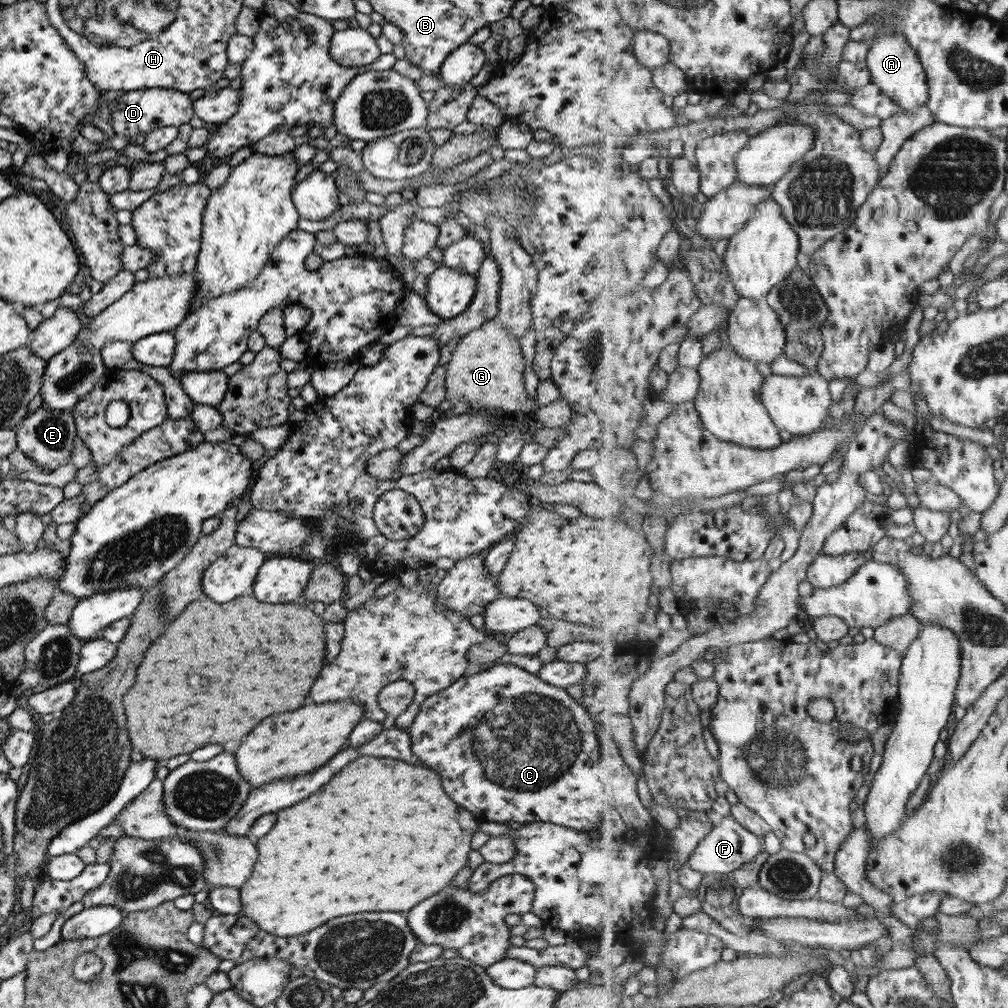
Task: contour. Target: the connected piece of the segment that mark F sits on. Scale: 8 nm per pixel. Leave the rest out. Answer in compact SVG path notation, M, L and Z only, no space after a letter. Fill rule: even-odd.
M733 816L718 820L699 846L690 854L687 866L703 874L717 873L729 875L739 870L744 864L753 862L763 851L759 837L743 827Z

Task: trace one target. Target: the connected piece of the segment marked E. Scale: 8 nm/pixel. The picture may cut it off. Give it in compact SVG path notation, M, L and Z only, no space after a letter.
M38 407L26 413L16 427L16 449L34 460L43 472L53 472L68 462L76 436L75 423L69 410L45 410Z

